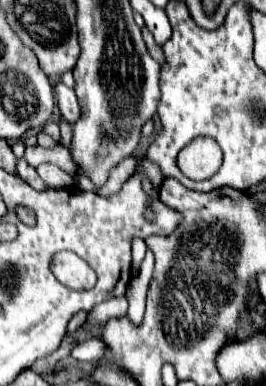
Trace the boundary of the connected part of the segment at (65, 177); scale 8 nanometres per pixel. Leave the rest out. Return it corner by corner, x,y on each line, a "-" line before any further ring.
43,163
36,168
43,181
53,188
71,188
75,185
74,178
51,163

